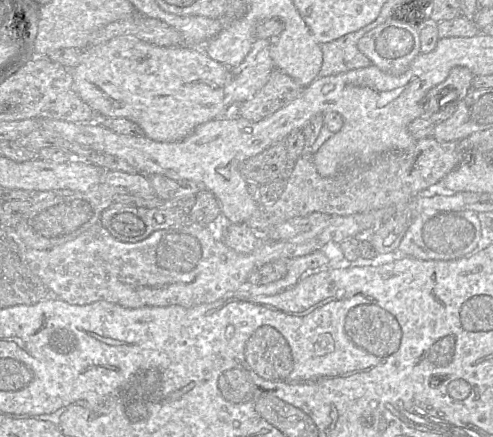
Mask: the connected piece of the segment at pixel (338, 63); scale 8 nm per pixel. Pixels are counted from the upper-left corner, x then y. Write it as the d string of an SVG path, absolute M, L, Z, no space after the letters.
M405 4L400 6L395 13L394 9L389 10L389 7L382 8L377 19L367 26L334 41L320 44L323 62L318 77L337 75L371 66L371 61L359 51L358 41L370 30L391 18L409 18L401 12L404 7Z

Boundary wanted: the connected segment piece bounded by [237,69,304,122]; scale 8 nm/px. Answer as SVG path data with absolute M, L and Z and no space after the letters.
M274 69L266 85L254 97L239 104L237 115L259 122L296 99L303 90L294 78Z

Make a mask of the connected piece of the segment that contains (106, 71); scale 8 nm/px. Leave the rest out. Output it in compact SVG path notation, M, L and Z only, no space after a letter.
M132 35L115 37L105 43L85 49L83 61L71 70L73 86L79 97L86 102L99 116L126 118L137 123L144 131L145 136L157 142L176 142L184 139L198 126L218 118L227 105L224 98L224 88L229 67L212 60L201 47L162 47L146 43Z

